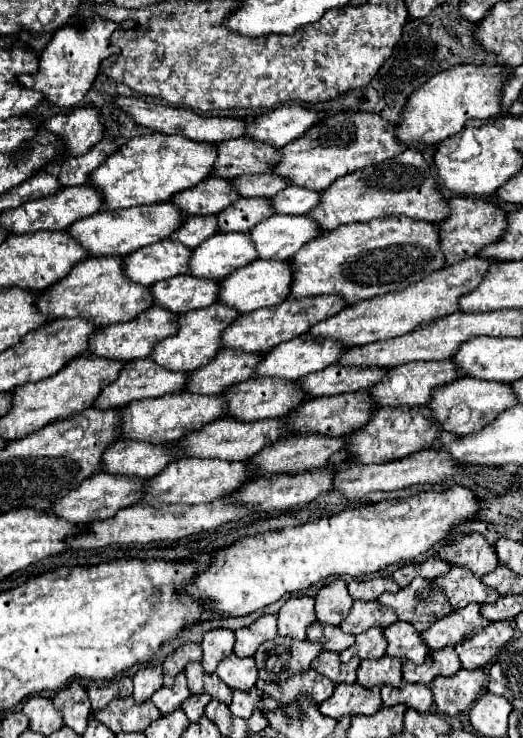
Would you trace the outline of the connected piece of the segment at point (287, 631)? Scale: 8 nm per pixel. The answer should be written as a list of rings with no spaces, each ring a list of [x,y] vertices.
[[[292,596],[278,612],[278,634],[290,638],[306,638],[306,628],[316,620],[314,598]]]

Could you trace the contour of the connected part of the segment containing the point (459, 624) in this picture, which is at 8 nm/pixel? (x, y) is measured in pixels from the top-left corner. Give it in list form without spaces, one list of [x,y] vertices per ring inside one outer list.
[[[468,604],[466,608],[456,610],[450,616],[434,620],[422,632],[422,638],[426,640],[430,650],[440,650],[446,646],[456,646],[466,636],[470,636],[476,628],[482,628],[488,624],[490,622],[480,614],[480,604]]]

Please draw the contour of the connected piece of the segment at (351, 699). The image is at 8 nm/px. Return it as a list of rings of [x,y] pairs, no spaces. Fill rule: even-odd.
[[[338,684],[334,694],[320,704],[320,712],[330,718],[342,718],[346,714],[374,714],[382,706],[380,688],[364,688],[360,684]]]

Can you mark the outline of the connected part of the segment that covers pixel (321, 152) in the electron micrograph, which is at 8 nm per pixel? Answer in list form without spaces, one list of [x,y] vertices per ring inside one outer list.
[[[340,112],[310,128],[310,132],[306,132],[306,136],[300,140],[284,146],[280,150],[282,160],[274,166],[274,174],[288,178],[296,186],[318,188],[318,192],[322,192],[336,178],[372,164],[380,164],[402,154],[404,150],[406,146],[396,138],[396,126],[382,116],[368,112]]]

